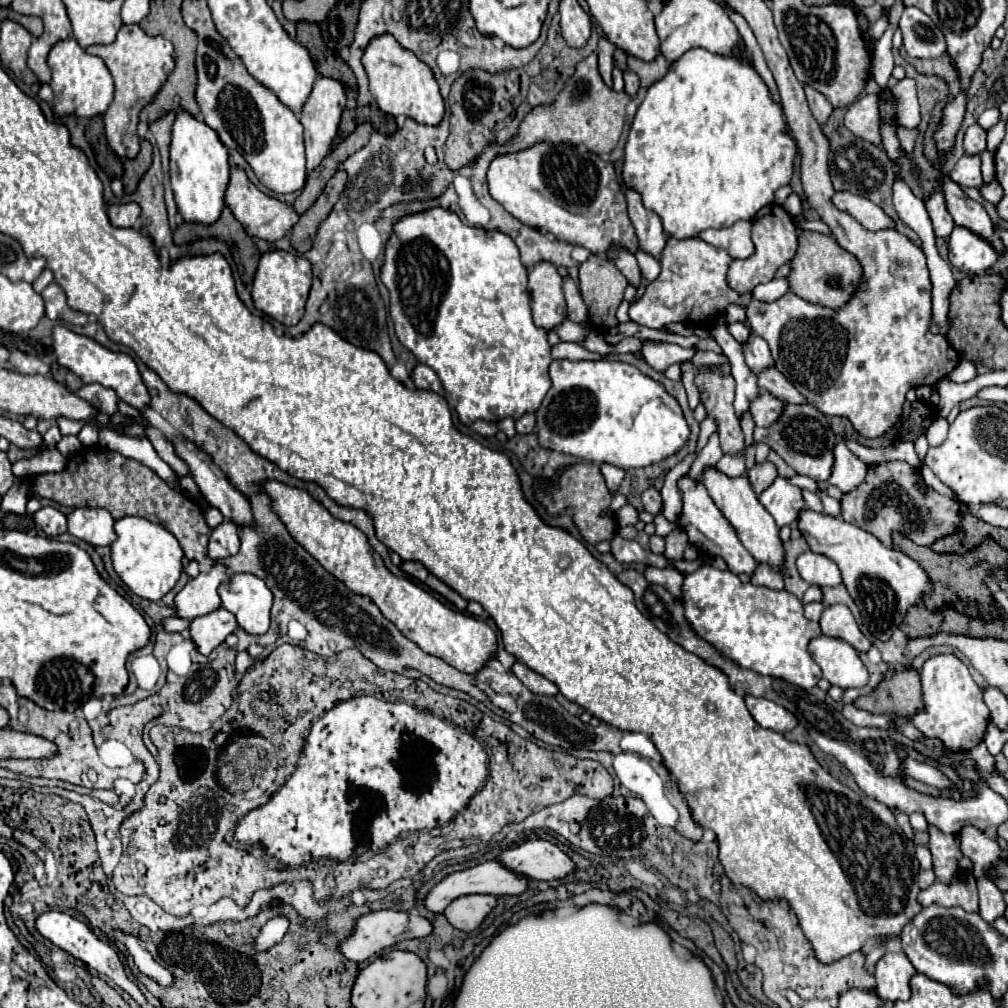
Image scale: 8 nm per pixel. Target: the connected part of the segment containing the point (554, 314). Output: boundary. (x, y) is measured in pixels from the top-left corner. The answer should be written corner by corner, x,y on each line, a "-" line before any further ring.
536,263
532,267
528,275
528,293
536,327
552,331
566,319
562,277
554,265

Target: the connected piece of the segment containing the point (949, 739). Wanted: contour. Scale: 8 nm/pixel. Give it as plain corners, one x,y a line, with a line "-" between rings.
938,655
924,663
920,679
924,693
924,713
916,713
912,725
916,725
926,737
940,739
952,751
974,749
984,739
990,721
982,689
970,677
968,667
954,655

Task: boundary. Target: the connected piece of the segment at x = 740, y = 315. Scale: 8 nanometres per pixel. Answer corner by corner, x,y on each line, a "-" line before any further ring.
730,305
728,309
726,309
726,321
728,323
744,323
746,321
746,311
744,309
740,309
740,307
736,307
736,305

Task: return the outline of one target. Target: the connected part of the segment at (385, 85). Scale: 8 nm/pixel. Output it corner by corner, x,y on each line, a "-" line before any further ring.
392,35
374,37
364,51
362,65
370,79
370,93
374,95
380,111
392,117
406,115
422,125
440,125
444,117
444,101
432,71
414,53
400,49

